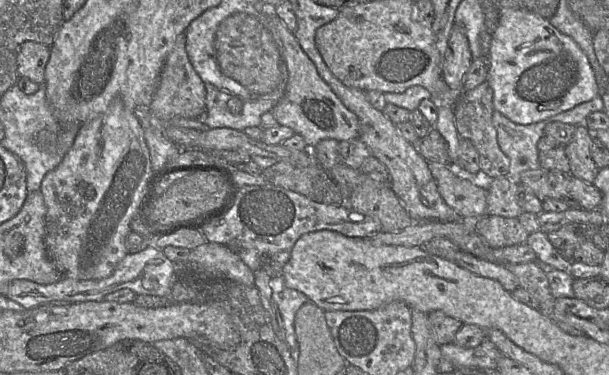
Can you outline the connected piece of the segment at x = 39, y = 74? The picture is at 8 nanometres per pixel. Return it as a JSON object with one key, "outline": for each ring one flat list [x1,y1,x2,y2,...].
{"outline":[[24,42,17,55,19,77,44,85,45,68,50,59,51,49,37,42]]}

